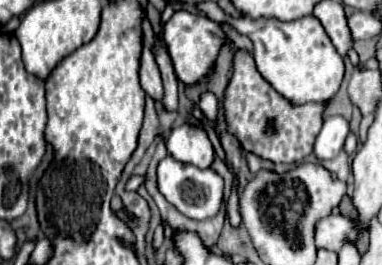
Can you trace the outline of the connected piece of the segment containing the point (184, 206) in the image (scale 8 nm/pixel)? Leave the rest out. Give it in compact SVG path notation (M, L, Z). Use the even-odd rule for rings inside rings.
M167 155L157 165L157 189L171 205L175 205L183 215L191 219L215 217L223 201L223 179L213 169L199 169L195 165L187 165L175 161L171 155Z

